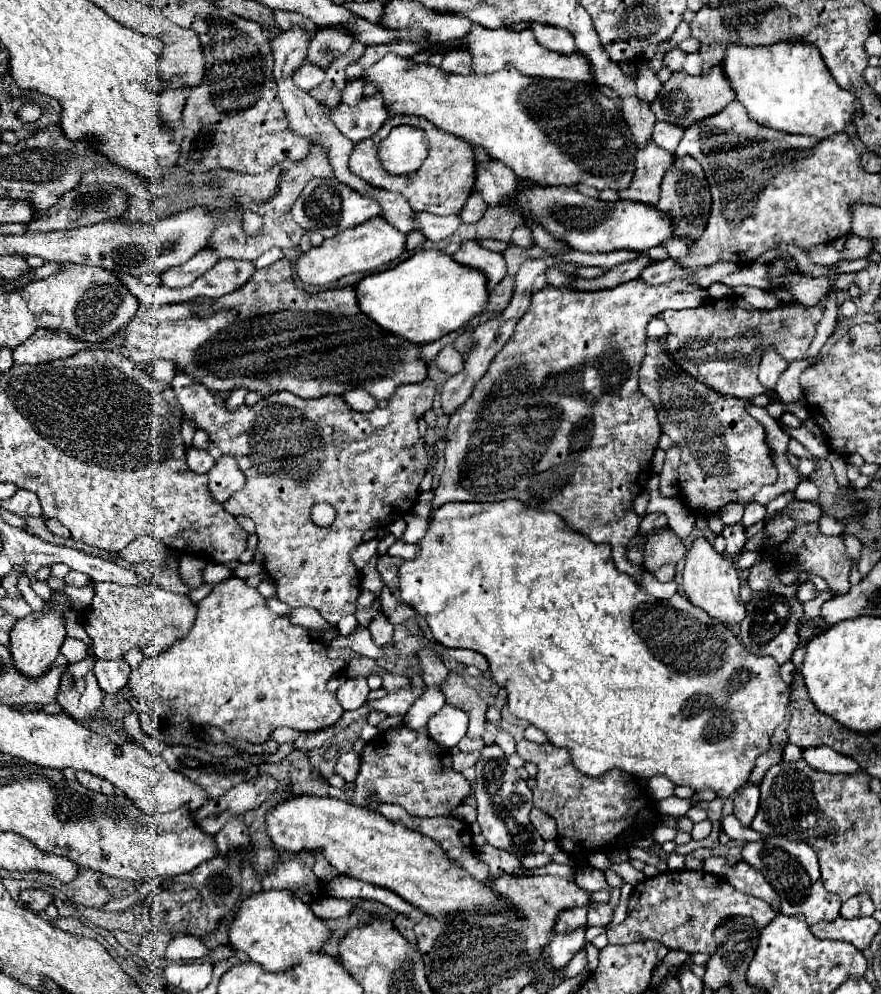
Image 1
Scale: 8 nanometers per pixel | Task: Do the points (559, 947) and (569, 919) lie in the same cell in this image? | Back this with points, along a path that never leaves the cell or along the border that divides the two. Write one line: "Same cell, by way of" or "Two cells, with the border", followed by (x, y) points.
Two cells, with the border (552, 935), (567, 933), (570, 930), (582, 929), (583, 927), (587, 927)

